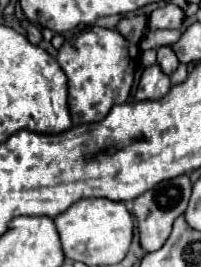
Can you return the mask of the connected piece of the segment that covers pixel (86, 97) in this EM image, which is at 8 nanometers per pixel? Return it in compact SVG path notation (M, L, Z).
M100 26L82 30L64 40L56 60L68 78L68 108L74 126L98 122L106 116L106 112L110 112L112 106L126 102L132 90L138 58L138 46L128 44L120 32Z

